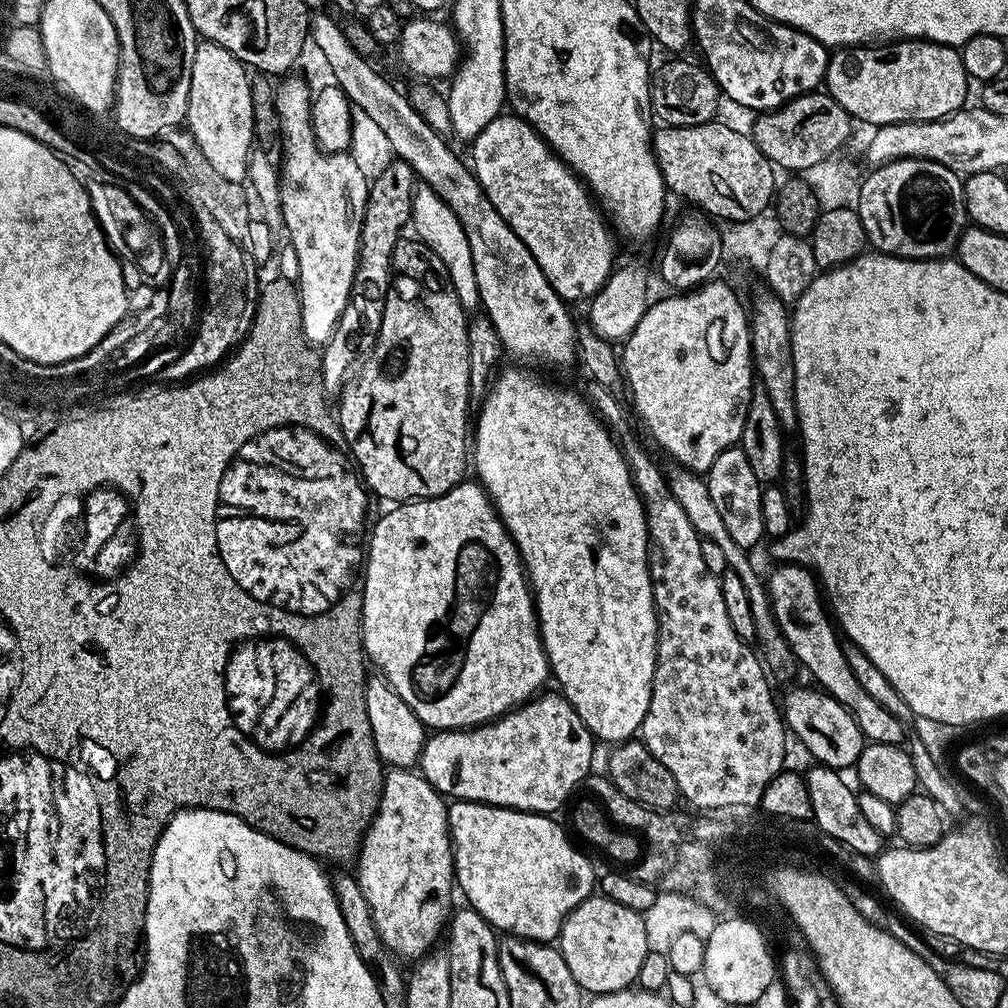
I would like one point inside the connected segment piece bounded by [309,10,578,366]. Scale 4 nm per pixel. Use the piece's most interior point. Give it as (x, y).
(532, 321)

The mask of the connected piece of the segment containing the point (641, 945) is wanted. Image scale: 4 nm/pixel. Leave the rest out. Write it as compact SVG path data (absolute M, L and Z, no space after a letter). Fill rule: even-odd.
M593 894L566 918L558 947L562 958L566 958L566 966L570 966L570 974L574 974L574 982L585 993L600 996L631 989L650 951L648 924L641 913Z

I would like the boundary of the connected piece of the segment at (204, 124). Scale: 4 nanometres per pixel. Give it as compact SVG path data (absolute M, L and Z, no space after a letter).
M201 39L194 50L194 70L190 70L190 98L186 128L192 131L191 139L196 142L216 140L220 153L211 157L216 173L222 178L240 182L248 175L248 160L254 149L252 139L256 136L256 112L252 109L252 84L248 81L249 69L230 50L214 42Z

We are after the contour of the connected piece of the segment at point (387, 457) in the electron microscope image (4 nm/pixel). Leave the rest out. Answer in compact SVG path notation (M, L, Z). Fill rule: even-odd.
M401 238L396 243L392 255L395 275L388 285L381 330L371 345L372 353L360 377L344 388L338 400L338 428L350 449L351 459L365 485L382 499L392 500L388 502L438 498L461 484L464 471L470 468L469 321L445 263L430 245L419 238L411 239Z

